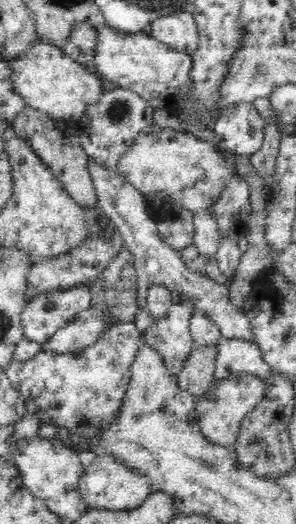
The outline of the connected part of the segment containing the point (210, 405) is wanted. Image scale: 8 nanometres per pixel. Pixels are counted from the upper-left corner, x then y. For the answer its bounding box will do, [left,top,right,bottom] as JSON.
[197,371,267,447]

